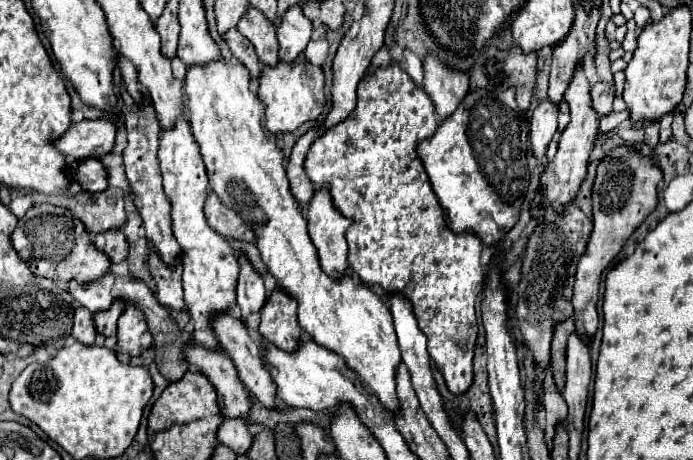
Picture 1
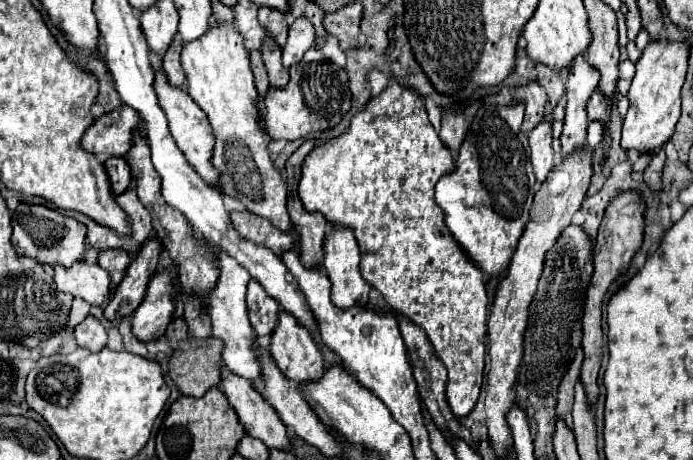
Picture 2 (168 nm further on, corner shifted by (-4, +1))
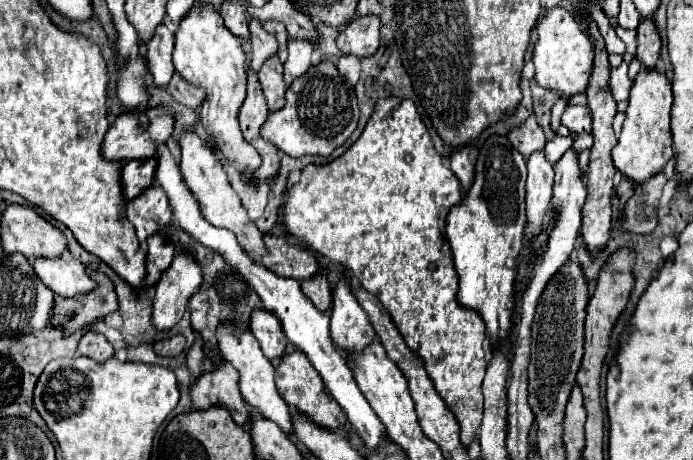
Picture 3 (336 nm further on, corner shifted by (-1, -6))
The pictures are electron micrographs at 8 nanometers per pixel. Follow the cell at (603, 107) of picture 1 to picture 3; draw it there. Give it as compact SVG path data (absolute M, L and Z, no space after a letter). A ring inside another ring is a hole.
M567 106L561 116L561 124L571 132L591 132L591 112L587 106Z

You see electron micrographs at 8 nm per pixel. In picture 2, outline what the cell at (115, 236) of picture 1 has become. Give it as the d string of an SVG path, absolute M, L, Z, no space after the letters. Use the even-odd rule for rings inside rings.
M106 249L98 255L98 265L104 267L112 277L112 289L122 281L128 263L130 263L130 255L122 249Z

